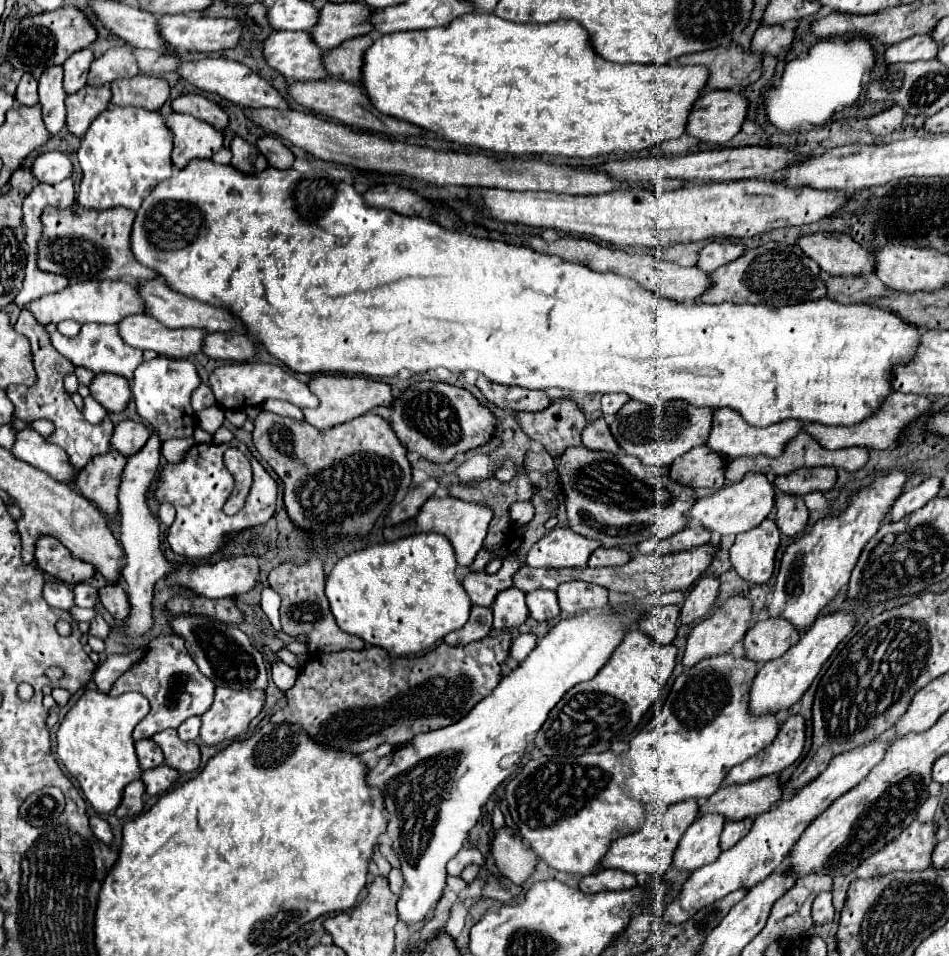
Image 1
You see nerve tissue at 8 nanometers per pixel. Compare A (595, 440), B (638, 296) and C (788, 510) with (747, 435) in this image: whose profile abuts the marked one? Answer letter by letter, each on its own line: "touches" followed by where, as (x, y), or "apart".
A: apart
B: touches (751, 424)
C: apart

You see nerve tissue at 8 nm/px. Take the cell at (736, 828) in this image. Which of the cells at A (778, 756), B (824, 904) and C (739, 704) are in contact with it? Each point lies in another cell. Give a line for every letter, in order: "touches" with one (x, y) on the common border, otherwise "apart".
A: apart
B: apart
C: apart

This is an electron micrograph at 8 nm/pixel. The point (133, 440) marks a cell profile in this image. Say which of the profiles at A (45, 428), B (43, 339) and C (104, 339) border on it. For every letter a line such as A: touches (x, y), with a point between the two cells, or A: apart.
A: apart
B: touches (110, 437)
C: apart

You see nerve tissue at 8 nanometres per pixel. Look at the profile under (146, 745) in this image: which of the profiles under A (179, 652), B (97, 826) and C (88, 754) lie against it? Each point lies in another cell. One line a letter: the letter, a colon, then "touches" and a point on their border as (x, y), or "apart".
A: touches (144, 738)
B: apart
C: touches (137, 757)

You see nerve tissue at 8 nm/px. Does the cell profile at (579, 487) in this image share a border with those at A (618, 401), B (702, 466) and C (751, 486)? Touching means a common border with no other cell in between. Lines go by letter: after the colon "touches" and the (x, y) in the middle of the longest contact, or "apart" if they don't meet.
A: apart
B: touches (678, 482)
C: touches (687, 510)

